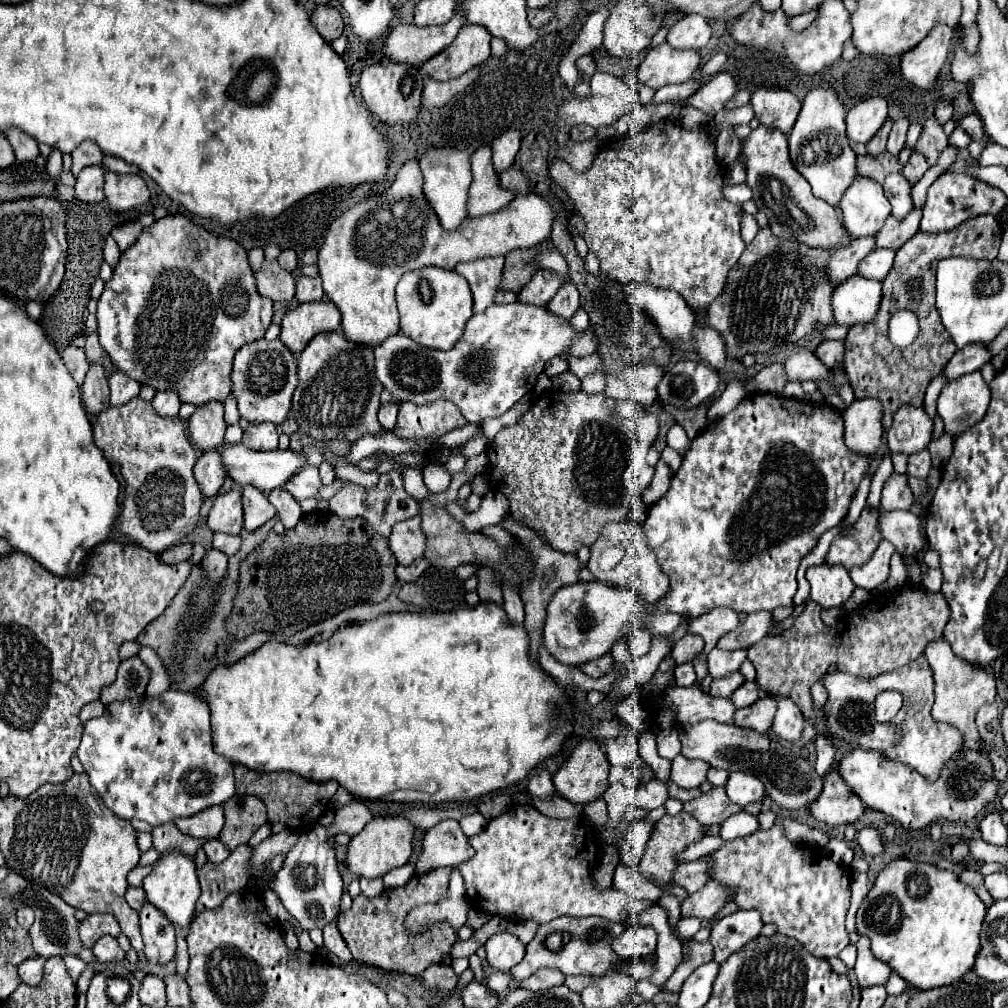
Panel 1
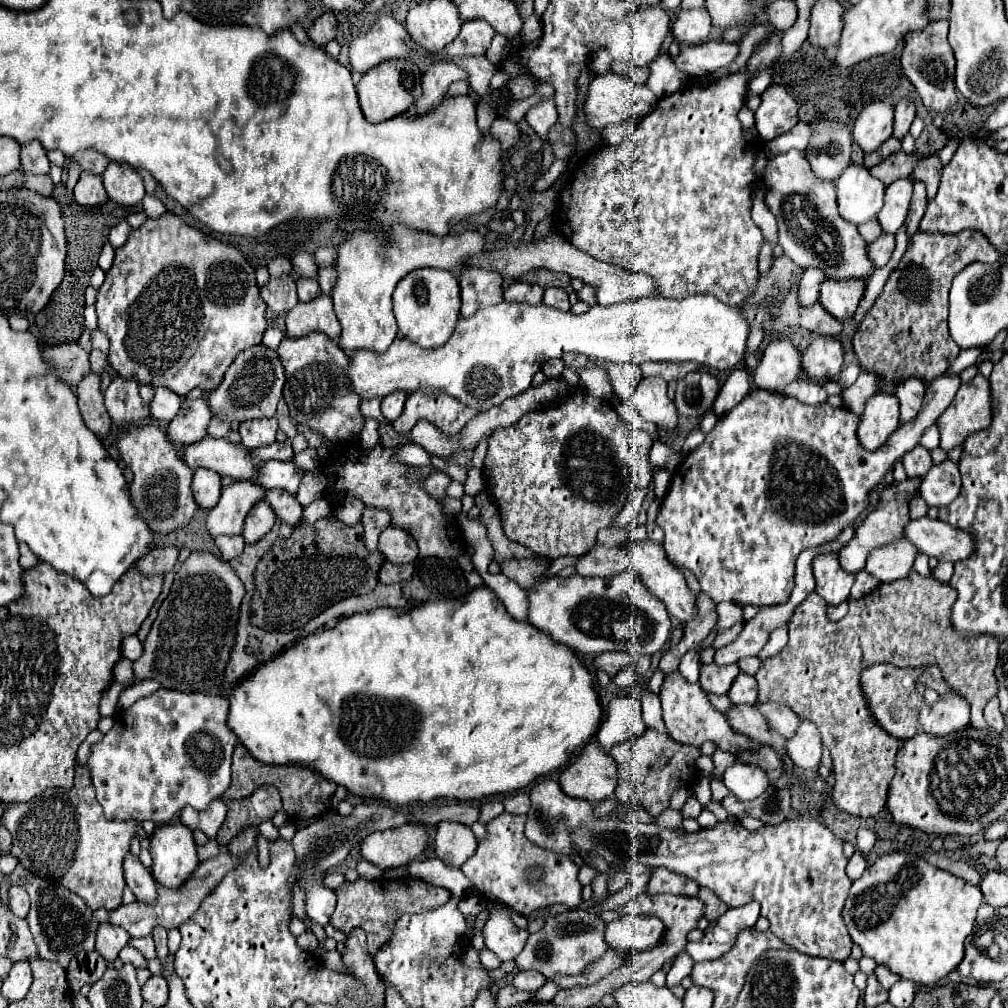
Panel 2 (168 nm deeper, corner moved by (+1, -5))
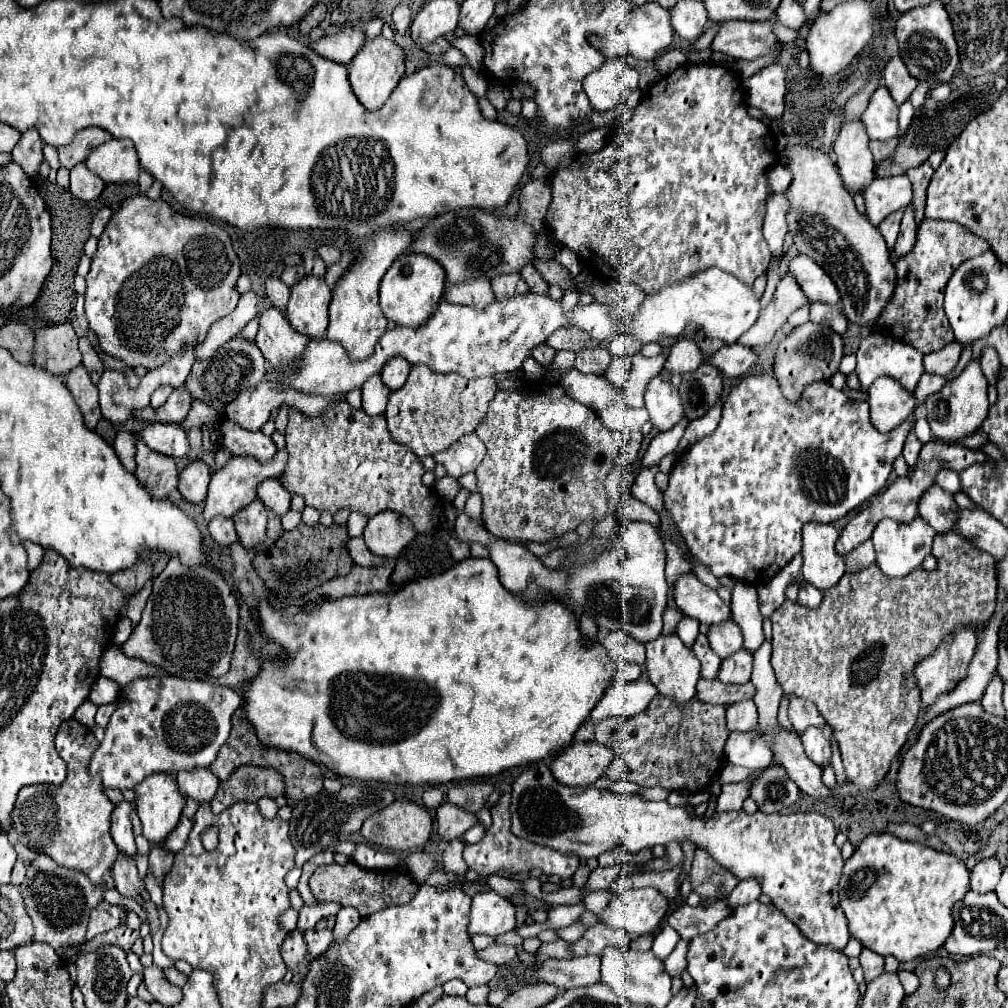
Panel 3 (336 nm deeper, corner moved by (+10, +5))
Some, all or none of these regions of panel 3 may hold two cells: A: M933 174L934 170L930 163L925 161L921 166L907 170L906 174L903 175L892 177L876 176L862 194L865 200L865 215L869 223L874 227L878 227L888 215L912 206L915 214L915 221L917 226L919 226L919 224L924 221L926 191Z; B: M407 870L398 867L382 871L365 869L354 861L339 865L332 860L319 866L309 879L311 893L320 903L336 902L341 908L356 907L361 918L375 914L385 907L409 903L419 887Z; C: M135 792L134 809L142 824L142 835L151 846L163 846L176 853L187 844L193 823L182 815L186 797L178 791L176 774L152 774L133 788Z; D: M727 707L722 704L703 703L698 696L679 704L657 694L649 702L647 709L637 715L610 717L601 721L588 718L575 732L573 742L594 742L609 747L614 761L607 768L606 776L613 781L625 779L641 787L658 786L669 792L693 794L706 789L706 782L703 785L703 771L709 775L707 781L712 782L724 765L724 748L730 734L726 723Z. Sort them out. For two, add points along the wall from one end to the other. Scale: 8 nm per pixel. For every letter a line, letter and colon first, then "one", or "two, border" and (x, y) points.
A: two, border (906, 174), (911, 186), (912, 205)
B: one
C: two, border (182, 815), (179, 818), (179, 822), (168, 833), (163, 841), (163, 845)
D: one

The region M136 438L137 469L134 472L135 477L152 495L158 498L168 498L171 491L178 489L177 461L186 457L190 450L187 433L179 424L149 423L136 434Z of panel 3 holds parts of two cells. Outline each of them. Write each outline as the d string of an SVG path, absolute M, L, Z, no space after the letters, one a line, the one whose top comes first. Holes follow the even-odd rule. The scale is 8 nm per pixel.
M149 423L136 434L152 451L175 458L176 461L186 457L190 450L187 433L179 424Z
M136 440L135 477L152 495L168 498L171 491L178 489L179 470L177 461L158 451L152 451L141 440Z

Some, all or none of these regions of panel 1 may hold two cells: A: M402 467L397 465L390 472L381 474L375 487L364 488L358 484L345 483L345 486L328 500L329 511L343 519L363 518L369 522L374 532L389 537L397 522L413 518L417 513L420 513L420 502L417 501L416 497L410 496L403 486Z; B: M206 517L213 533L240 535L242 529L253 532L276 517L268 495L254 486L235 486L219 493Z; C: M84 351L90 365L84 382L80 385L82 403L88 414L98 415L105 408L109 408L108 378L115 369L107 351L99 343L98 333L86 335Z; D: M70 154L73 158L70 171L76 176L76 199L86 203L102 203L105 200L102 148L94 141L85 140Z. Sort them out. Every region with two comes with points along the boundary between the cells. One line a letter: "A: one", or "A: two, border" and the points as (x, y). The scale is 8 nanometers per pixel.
A: one
B: two, border (241, 488), (242, 508), (244, 528)
C: two, border (90, 363), (98, 363), (104, 370), (107, 378)
D: two, border (101, 165), (86, 165), (76, 176)

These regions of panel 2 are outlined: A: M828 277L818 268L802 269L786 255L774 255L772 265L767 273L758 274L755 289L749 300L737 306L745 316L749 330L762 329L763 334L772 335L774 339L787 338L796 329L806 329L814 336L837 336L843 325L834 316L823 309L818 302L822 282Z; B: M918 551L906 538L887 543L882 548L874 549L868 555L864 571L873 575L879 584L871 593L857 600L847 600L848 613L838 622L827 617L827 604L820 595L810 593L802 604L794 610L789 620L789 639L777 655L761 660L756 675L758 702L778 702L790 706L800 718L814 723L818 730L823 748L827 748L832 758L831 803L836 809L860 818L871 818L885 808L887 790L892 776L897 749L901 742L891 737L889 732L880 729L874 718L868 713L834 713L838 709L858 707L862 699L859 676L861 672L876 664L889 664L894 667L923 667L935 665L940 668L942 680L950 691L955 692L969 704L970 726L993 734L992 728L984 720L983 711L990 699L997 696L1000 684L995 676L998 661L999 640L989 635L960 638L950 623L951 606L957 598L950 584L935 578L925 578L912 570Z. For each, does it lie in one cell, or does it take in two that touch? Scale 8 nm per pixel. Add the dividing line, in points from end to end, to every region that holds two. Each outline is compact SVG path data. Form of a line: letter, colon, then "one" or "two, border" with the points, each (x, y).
A: two, border (805, 270), (798, 281), (797, 300), (804, 306), (817, 302)
B: two, border (911, 569), (903, 578), (879, 584)

